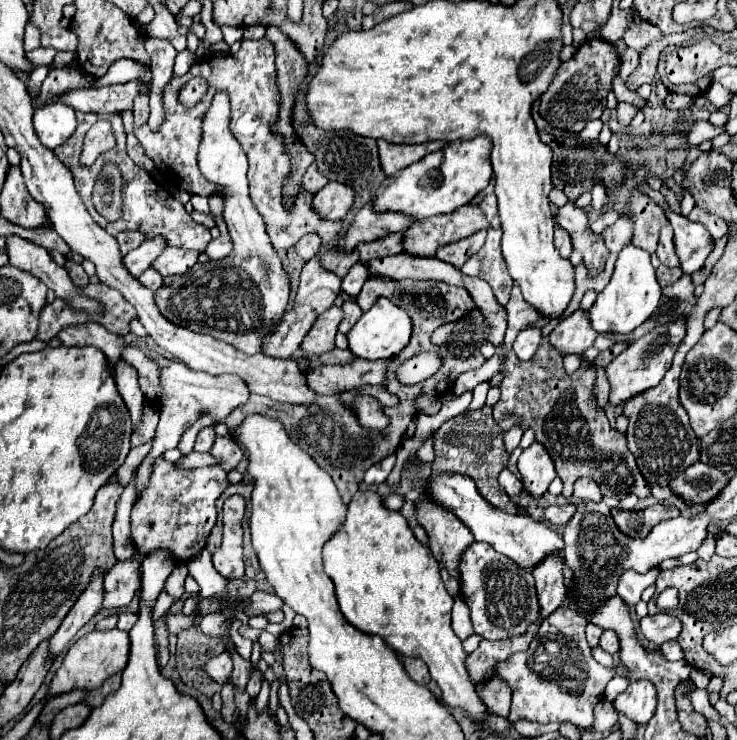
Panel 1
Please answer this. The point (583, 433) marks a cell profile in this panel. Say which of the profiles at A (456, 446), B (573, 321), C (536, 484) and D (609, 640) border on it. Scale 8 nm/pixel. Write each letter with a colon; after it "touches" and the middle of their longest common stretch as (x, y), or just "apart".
A: touches (494, 419)
B: touches (553, 347)
C: touches (548, 454)
D: apart

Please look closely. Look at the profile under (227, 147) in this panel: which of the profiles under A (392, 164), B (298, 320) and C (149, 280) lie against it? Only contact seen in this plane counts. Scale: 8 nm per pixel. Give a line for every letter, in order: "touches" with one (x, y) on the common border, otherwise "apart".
A: apart
B: touches (273, 326)
C: touches (160, 284)

